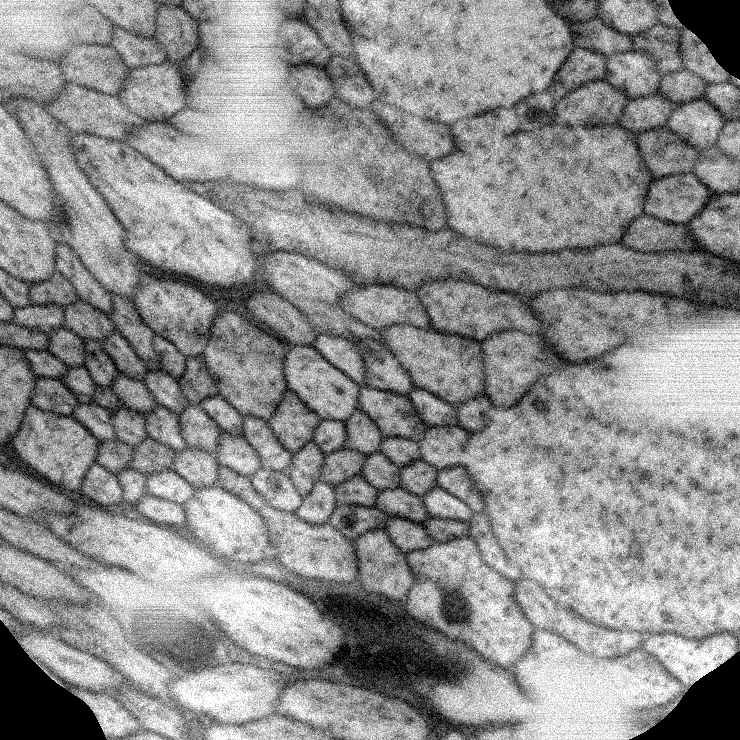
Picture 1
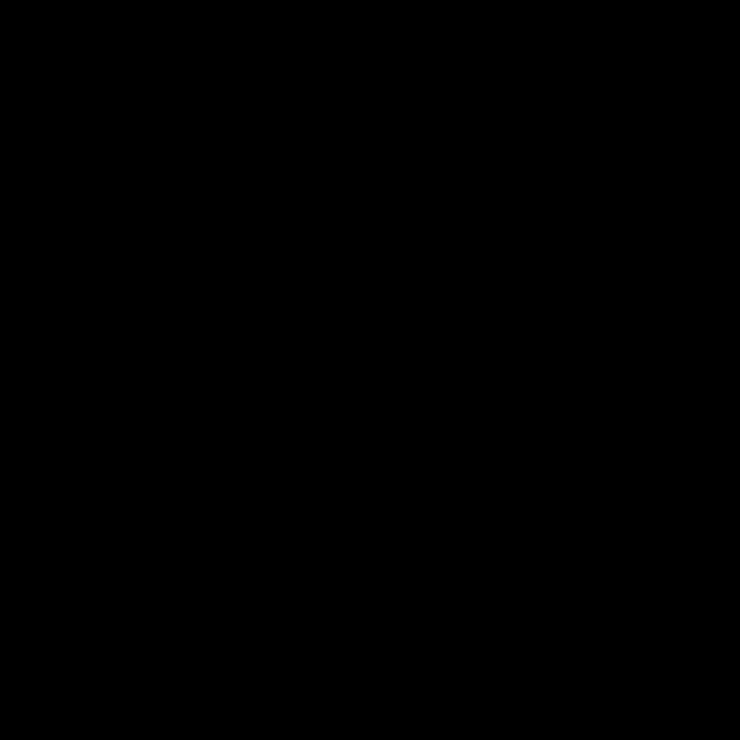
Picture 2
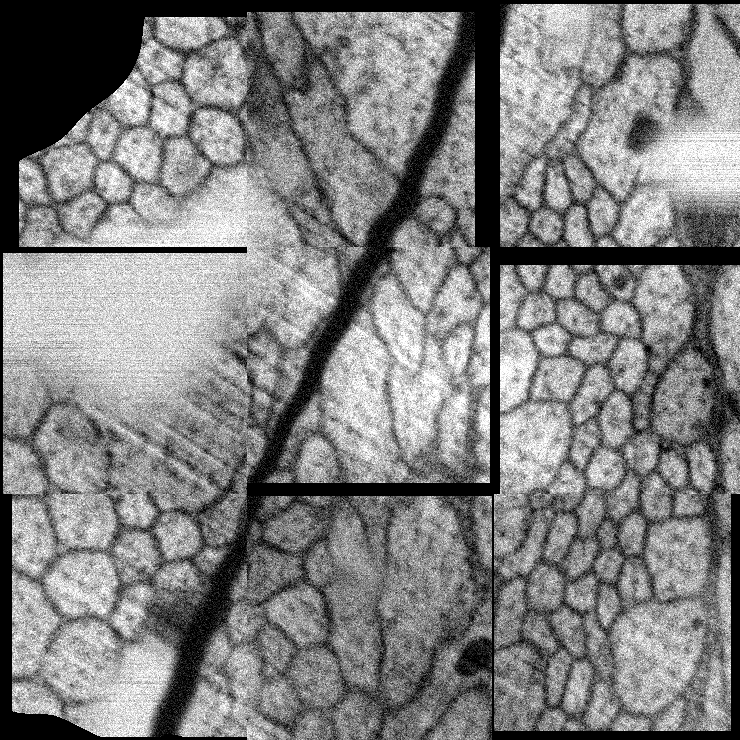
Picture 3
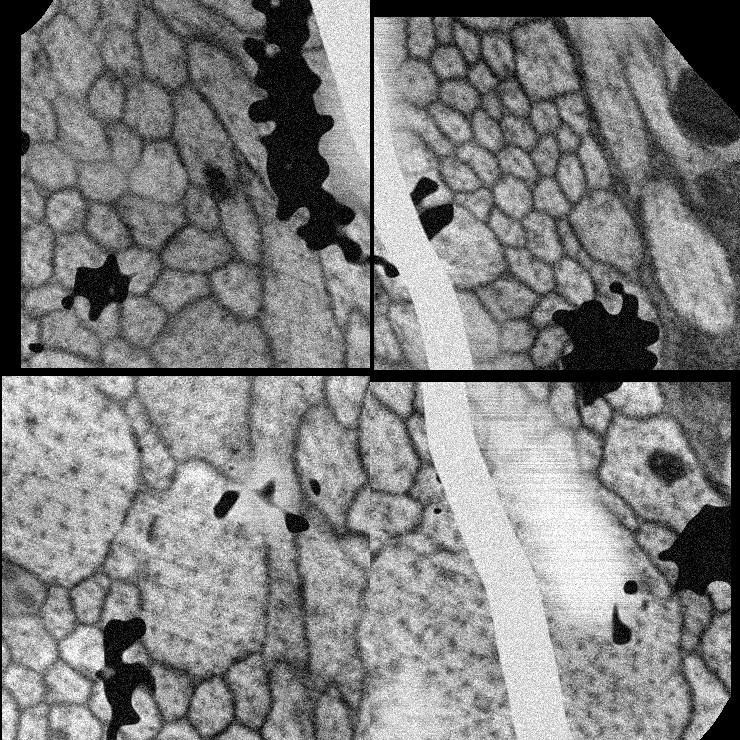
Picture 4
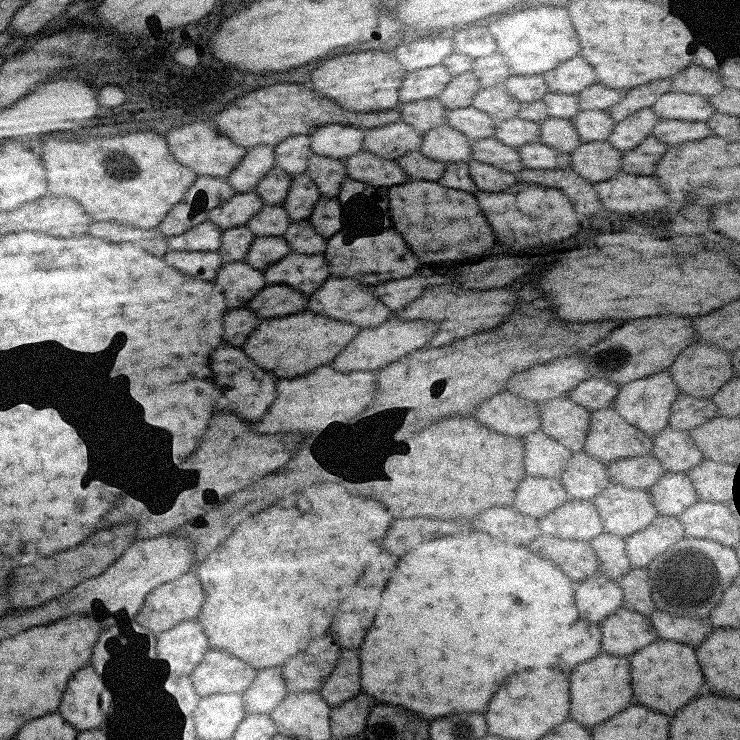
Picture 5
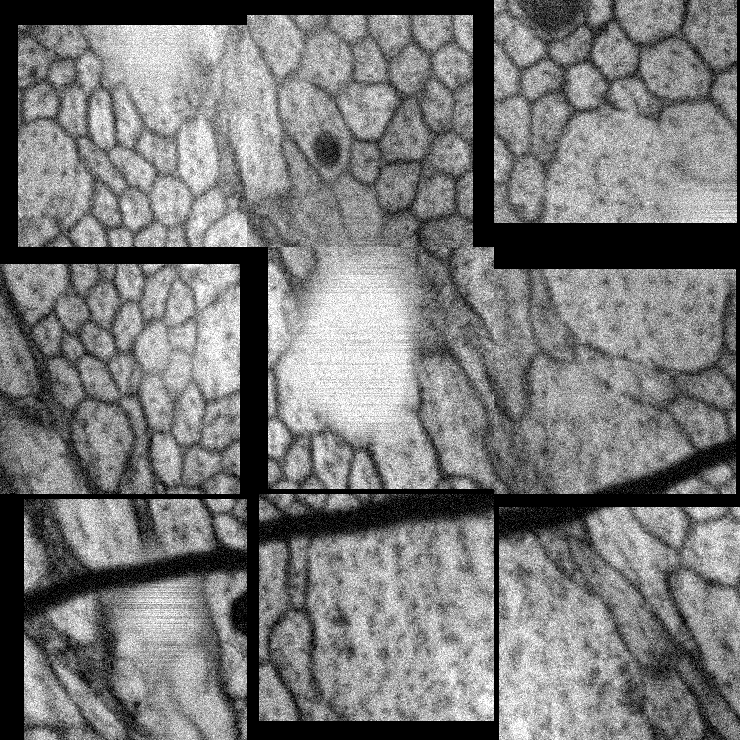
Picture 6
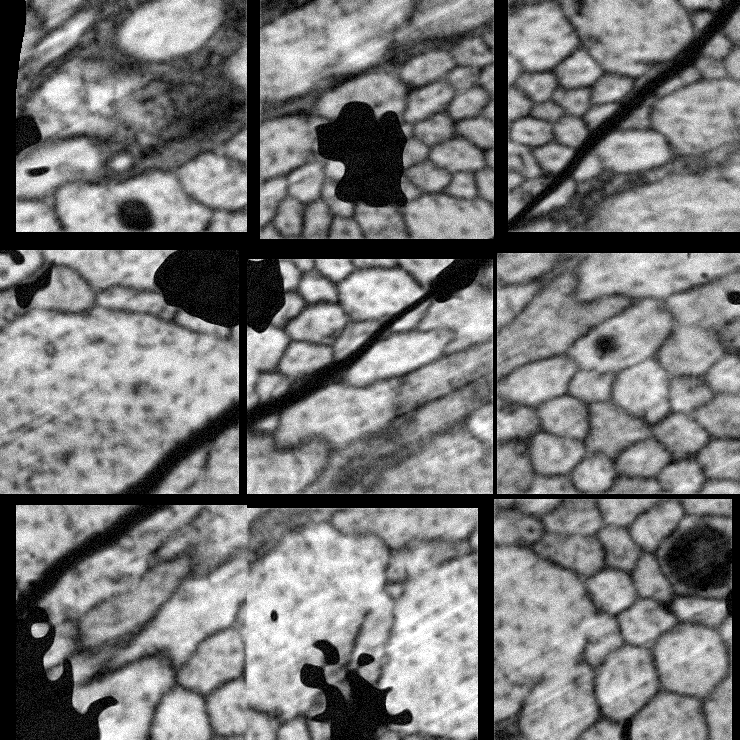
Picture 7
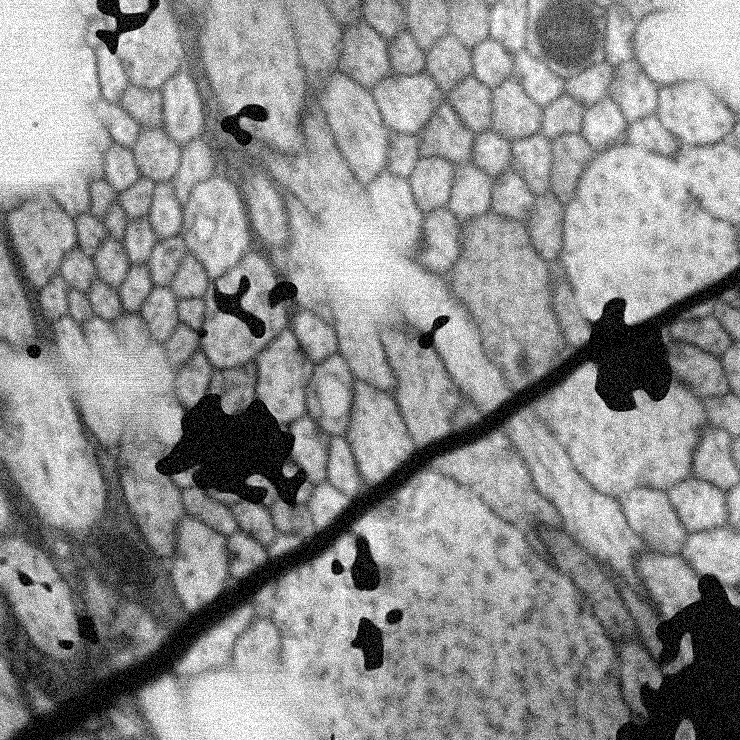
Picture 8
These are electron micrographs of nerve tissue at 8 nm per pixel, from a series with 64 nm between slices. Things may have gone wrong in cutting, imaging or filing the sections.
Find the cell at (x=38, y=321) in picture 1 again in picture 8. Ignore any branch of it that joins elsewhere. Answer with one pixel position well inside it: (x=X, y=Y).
(x=122, y=128)

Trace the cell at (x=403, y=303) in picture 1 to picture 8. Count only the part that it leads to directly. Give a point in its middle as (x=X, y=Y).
(x=358, y=340)

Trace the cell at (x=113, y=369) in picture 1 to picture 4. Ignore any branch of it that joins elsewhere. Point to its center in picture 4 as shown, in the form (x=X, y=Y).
(x=458, y=94)

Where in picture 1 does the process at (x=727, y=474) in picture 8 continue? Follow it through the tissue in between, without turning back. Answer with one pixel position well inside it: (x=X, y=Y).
(x=666, y=153)

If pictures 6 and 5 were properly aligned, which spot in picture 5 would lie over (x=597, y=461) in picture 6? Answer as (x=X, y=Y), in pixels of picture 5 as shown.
(x=288, y=560)

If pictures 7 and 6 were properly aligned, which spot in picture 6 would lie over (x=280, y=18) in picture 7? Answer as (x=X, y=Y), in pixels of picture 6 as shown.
(x=50, y=511)

